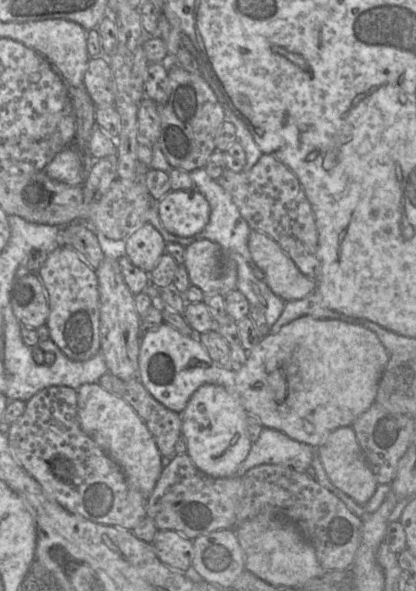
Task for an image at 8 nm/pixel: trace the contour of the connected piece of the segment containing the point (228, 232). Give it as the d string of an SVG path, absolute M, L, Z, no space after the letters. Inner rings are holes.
M197 168L189 172L189 176L193 182L193 187L204 195L210 206L210 217L207 225L198 234L192 237L179 237L166 231L159 219L157 211L157 202L159 200L151 200L151 207L149 209L149 221L150 223L163 237L164 241L175 242L182 245L184 248L198 239L208 239L214 243L217 243L222 250L226 252L235 252L243 256L250 265L253 274L260 280L264 280L264 273L254 263L251 258L248 239L251 232L251 228L246 220L241 216L238 208L232 201L229 194L218 184L215 179L212 179L204 168Z

